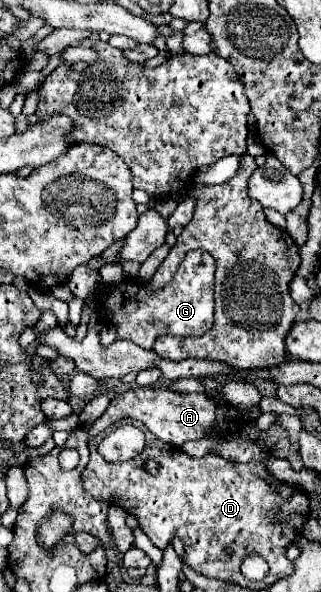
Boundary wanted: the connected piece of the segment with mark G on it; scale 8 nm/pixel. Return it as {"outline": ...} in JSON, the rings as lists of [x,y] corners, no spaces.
{"outline":[[[193,250],[185,256],[173,280],[161,290],[151,292],[147,284],[137,280],[123,280],[121,284],[103,288],[107,294],[101,316],[117,326],[117,338],[135,342],[137,346],[151,350],[157,336],[201,336],[213,326],[213,274],[215,260],[205,250]]]}

